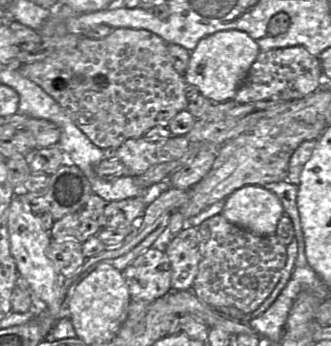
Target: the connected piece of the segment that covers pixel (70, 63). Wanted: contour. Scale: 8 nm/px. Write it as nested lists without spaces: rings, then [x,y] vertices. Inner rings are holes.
[[[116,28],[101,39],[82,37],[75,48],[60,51],[43,61],[22,64],[18,71],[49,94],[77,128],[103,150],[118,148],[128,139],[143,137],[154,127],[168,128],[171,119],[186,110],[189,102],[185,95],[187,83],[183,74],[173,67],[167,43],[157,34],[144,29]]]

